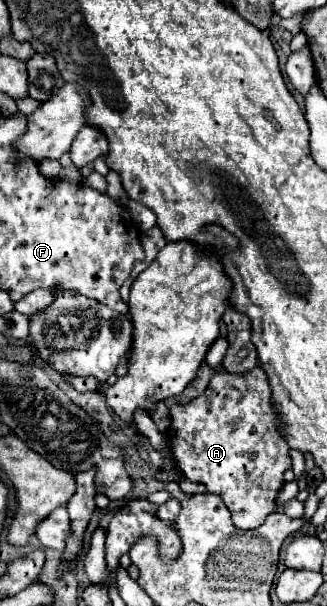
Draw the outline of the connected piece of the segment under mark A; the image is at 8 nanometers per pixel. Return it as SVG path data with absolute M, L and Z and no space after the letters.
M262 367L240 375L214 373L200 397L170 407L166 437L182 475L204 483L208 491L220 495L238 529L256 529L268 513L276 511L274 499L284 485L284 471L292 467L292 459L290 447L274 423L270 385Z

